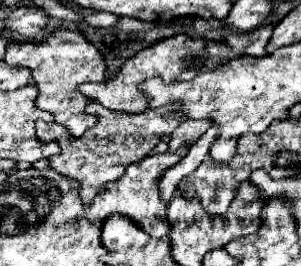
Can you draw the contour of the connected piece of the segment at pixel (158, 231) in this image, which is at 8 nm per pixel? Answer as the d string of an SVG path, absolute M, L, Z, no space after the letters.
M182 147L180 151L174 151L174 153L162 153L162 155L152 155L152 157L146 157L142 161L136 161L132 163L128 169L126 169L126 175L132 177L132 221L148 231L150 237L164 237L168 235L168 219L166 219L166 205L160 201L158 197L158 179L164 171L168 171L170 167L174 167L184 155L188 153L188 147Z

